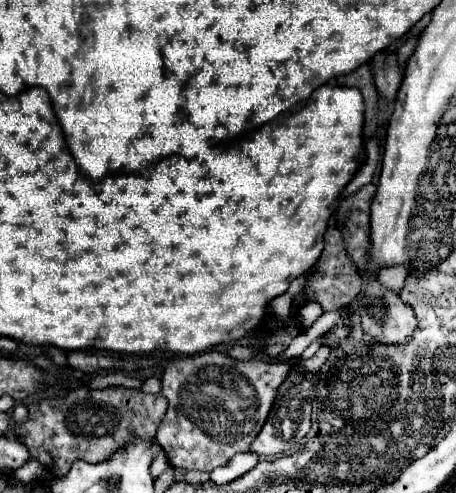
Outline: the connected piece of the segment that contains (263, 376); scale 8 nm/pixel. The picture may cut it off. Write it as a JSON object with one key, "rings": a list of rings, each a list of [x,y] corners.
{"rings":[[[216,351],[170,359],[162,375],[162,395],[168,399],[168,411],[156,433],[156,443],[164,449],[170,465],[186,471],[214,471],[238,451],[248,451],[264,427],[276,391],[288,373],[288,363],[236,361]]]}

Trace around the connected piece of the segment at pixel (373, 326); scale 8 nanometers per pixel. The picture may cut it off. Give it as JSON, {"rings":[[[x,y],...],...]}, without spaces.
{"rings":[[[376,275],[366,283],[364,299],[360,303],[358,313],[360,313],[360,321],[362,321],[364,333],[368,333],[370,337],[374,337],[378,343],[390,343],[390,345],[404,343],[404,341],[408,341],[412,337],[412,333],[416,329],[416,317],[414,317],[412,307],[408,307],[400,299],[398,291],[380,285],[378,279],[376,279]]]}

